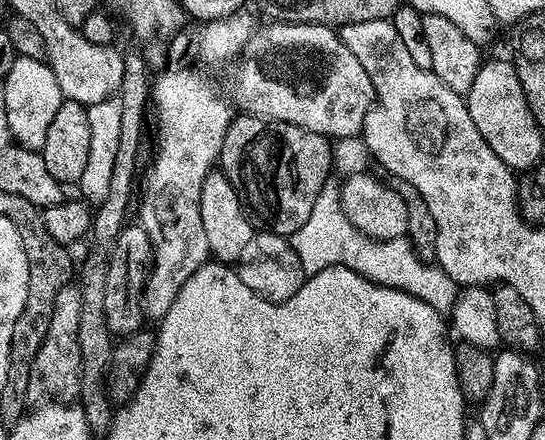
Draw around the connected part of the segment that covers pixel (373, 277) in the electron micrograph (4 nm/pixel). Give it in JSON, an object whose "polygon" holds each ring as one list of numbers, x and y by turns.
{"polygon":[[327,185,323,189,320,197,316,197,316,205,312,205,312,217,308,217,308,221,300,225,300,229,296,229,296,233,289,236,288,240,308,277,329,267,347,267,368,281,408,293,443,313,449,312,458,300,459,284,448,277,441,267,420,259,409,238,373,239,360,233,360,229,356,229,344,213,342,196,337,186]]}

